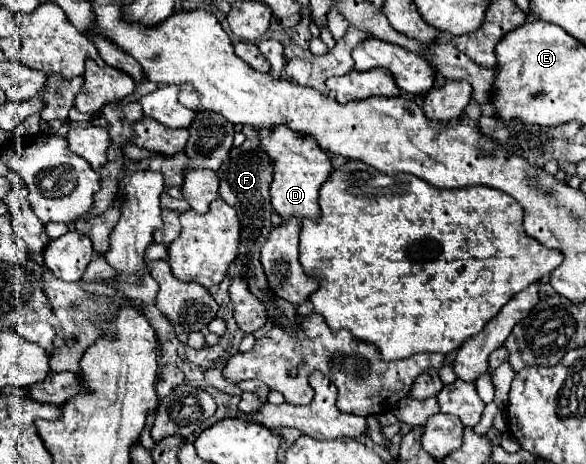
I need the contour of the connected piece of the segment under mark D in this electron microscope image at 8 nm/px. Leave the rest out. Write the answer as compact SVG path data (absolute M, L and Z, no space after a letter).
M275 126L261 140L261 152L269 154L273 166L273 182L271 182L271 204L279 212L281 218L317 218L319 216L319 186L325 182L329 172L333 170L331 160L325 150L319 148L317 140L307 134L293 132L285 126Z

